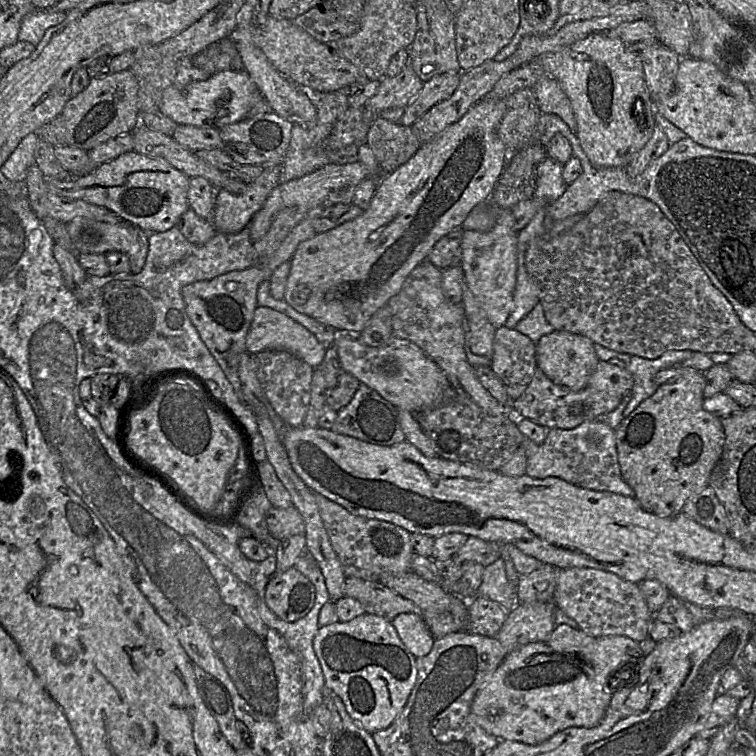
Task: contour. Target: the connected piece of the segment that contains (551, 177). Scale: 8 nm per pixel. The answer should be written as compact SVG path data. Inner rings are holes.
M546 157L539 163L536 169L536 188L533 198L543 200L547 205L555 202L565 192L567 184L562 177L563 164L555 161L549 157Z

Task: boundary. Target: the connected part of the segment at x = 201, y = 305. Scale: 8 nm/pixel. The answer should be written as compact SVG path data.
M318 207L309 211L304 219L289 233L279 249L260 264L246 270L228 272L211 280L188 284L182 289L187 315L237 394L241 392L238 365L240 355L246 352L247 333L254 312L258 307L258 288L263 281L270 279L275 269L284 262L291 260L302 242L316 235L315 221L322 216L326 208L328 207Z

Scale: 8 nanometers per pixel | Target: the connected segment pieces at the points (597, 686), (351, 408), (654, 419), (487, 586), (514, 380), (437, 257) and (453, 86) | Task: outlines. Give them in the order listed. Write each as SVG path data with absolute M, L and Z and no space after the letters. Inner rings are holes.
M602 636L596 637L593 642L583 647L575 647L574 651L560 653L555 651L546 642L532 642L515 648L507 653L503 661L500 663L491 677L477 691L471 704L471 712L476 723L482 727L487 733L497 737L499 740L518 741L528 745L538 745L550 739L556 733L569 727L585 727L592 728L597 726L603 719L606 710L610 704L612 694L606 690L606 681L610 674L615 669L623 664L641 663L644 656L639 646L639 642L626 636Z
M362 383L352 400L338 411L331 430L337 434L380 446L392 446L405 440L405 434L399 423L398 409L375 390Z
M700 371L661 385L615 429L622 478L633 488L642 508L650 513L668 517L682 512L686 501L709 485L711 473L722 455L724 428L720 418L704 409L704 386L705 374Z
M499 558L484 568L477 595L497 602L505 611L511 611L518 603L518 585L508 580L505 560Z
M496 328L489 367L502 381L510 398L519 398L537 368L536 343L514 328Z
M460 227L442 237L428 254L427 260L441 271L461 265L463 232Z
M446 72L423 83L416 97L405 107L400 123L411 126L430 108L448 99L457 89L461 73Z

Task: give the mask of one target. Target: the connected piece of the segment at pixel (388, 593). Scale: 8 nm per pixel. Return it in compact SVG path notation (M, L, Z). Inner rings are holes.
M346 577L344 596L358 600L366 614L373 614L392 621L401 613L421 614L421 609L411 600L379 583L356 577Z

